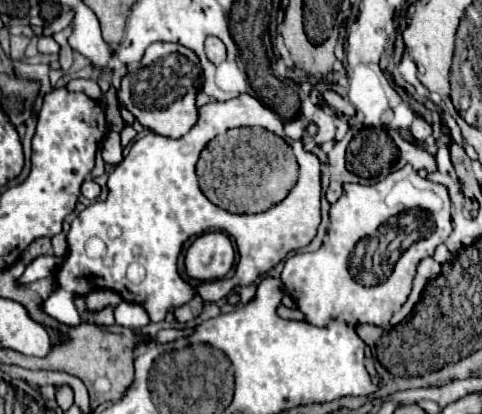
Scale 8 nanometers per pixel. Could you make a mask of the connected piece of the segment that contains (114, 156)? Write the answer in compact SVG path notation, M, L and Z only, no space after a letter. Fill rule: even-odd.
M111 131L107 135L107 139L103 141L103 147L101 147L101 155L105 159L105 163L111 163L111 165L117 165L121 159L123 159L123 147L121 147L121 141L119 141L119 133L117 131Z

